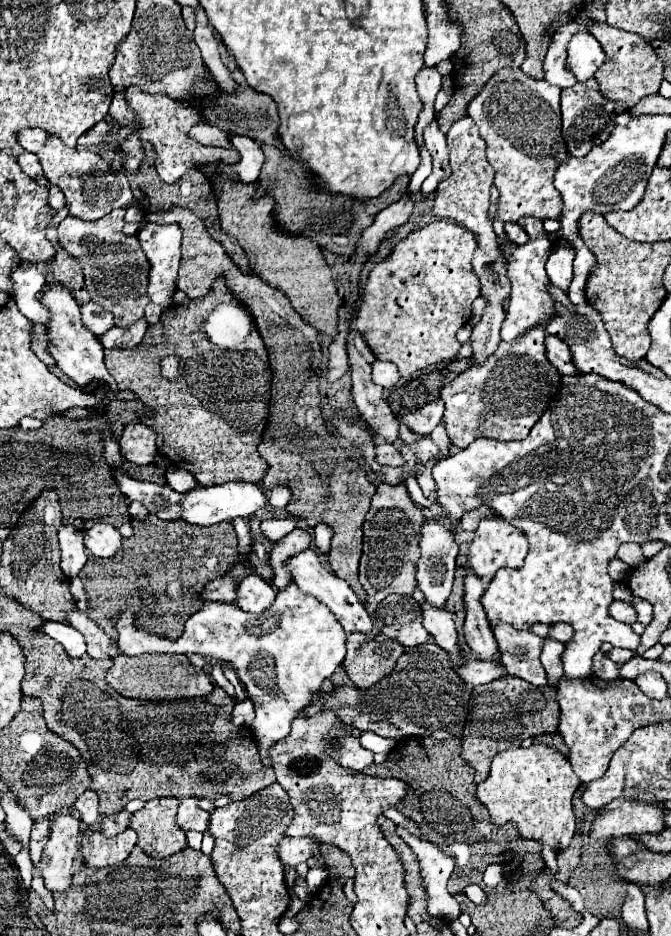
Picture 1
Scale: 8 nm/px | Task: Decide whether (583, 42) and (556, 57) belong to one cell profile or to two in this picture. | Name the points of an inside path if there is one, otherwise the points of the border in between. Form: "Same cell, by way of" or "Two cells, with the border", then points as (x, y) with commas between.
Two cells, with the border (577, 82), (576, 76), (573, 76), (572, 70), (569, 70), (568, 67), (568, 43), (572, 35), (576, 33), (591, 33)

